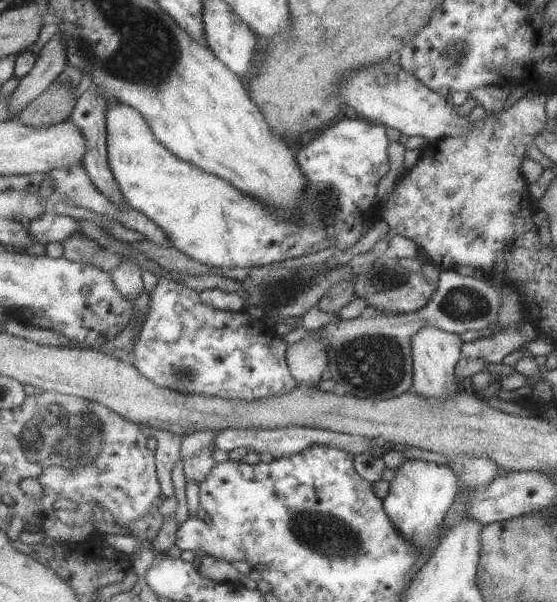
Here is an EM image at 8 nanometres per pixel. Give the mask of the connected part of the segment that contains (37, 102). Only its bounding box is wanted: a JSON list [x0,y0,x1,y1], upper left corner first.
[17,82,75,129]

